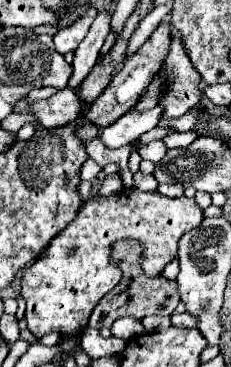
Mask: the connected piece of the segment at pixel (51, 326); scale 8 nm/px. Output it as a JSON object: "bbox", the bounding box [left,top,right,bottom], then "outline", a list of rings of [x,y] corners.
{"bbox":[22,188,202,338],"outline":[[[122,188],[120,192],[110,194],[110,196],[94,194],[88,202],[84,202],[82,210],[64,228],[64,232],[60,232],[52,238],[44,256],[40,256],[32,264],[32,268],[28,268],[26,274],[22,276],[22,296],[26,300],[26,320],[28,320],[30,332],[36,338],[42,338],[44,334],[50,334],[50,332],[58,332],[62,338],[72,338],[72,336],[82,334],[96,304],[122,278],[122,272],[116,266],[112,266],[112,262],[110,262],[112,242],[116,242],[120,238],[142,240],[144,242],[142,270],[148,276],[160,276],[164,272],[166,264],[178,258],[178,240],[192,228],[200,226],[200,222],[202,222],[202,208],[196,206],[196,202],[186,196],[166,198],[160,192],[140,192],[138,188]]]}

